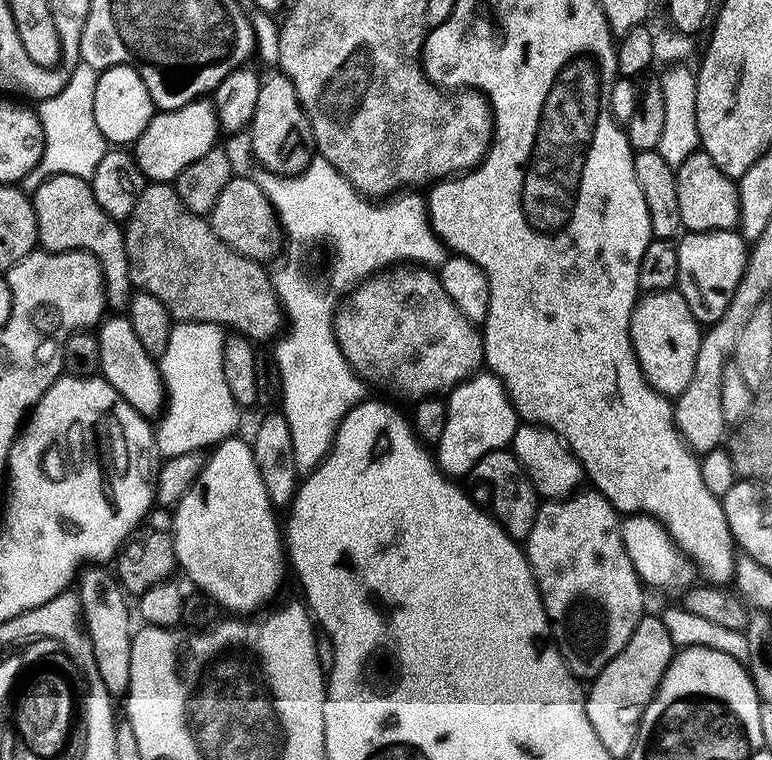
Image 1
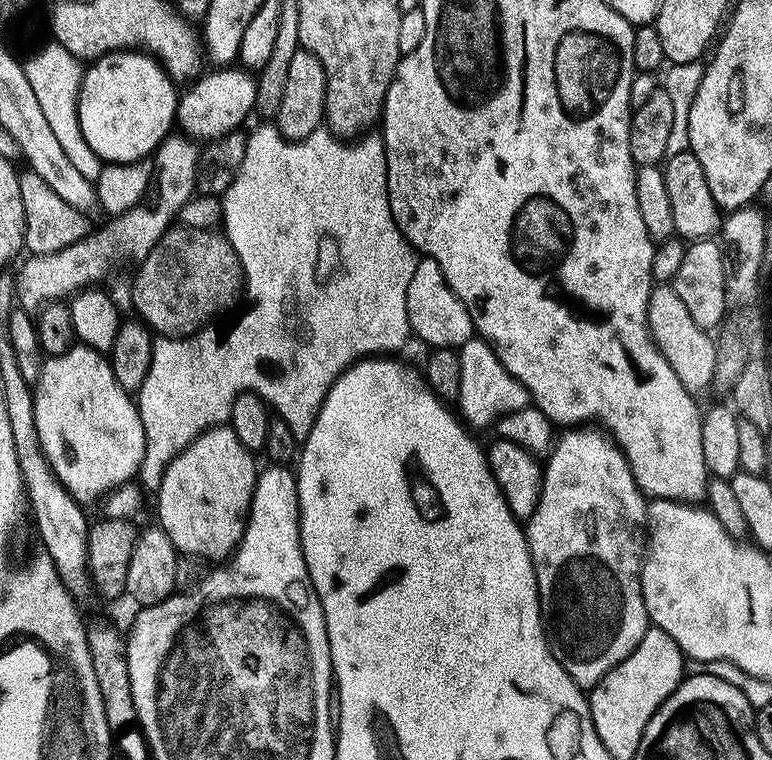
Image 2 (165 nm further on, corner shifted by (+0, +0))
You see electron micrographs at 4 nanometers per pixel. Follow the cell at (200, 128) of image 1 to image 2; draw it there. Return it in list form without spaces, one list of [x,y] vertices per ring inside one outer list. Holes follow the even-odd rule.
[[[224,66],[212,71],[203,73],[177,101],[179,131],[197,142],[211,142],[237,131],[256,105],[257,79],[247,69]]]

